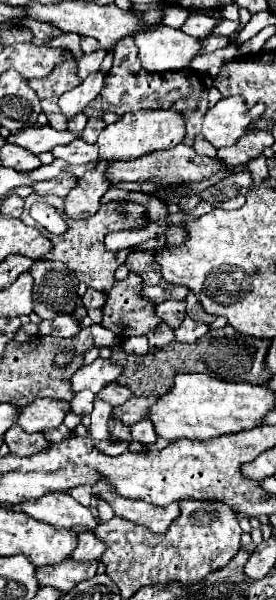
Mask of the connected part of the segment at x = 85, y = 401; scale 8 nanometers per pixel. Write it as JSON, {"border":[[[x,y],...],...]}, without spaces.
{"border":[[[89,390],[77,392],[77,394],[73,396],[73,400],[69,402],[71,412],[73,412],[73,414],[79,414],[79,416],[91,414],[91,410],[93,410],[93,400],[95,400],[95,394],[93,394],[93,392],[89,392]]]}

